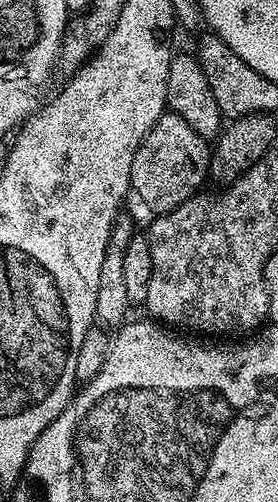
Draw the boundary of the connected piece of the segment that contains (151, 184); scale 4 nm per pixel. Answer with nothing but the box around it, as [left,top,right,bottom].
[131,110,212,213]

